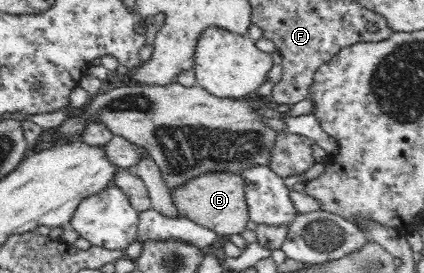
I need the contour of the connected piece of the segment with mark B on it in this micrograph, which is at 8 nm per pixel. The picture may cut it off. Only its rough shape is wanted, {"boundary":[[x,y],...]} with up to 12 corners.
{"boundary":[[209,172],[172,193],[180,214],[219,236],[253,224],[246,179]]}

